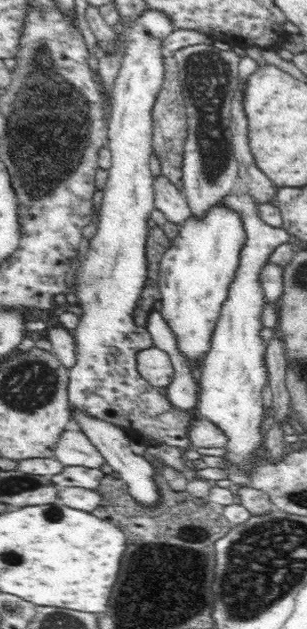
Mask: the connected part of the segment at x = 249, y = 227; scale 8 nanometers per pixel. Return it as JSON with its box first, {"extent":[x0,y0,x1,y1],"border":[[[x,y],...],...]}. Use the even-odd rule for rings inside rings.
{"extent":[196,194,291,487],"border":[[[229,194],[221,200],[221,203],[241,215],[247,240],[241,248],[239,266],[233,282],[229,284],[227,300],[216,321],[211,337],[211,348],[202,358],[196,408],[199,410],[200,418],[215,424],[229,439],[224,446],[225,456],[222,456],[229,464],[229,468],[224,469],[225,473],[232,484],[246,487],[251,486],[249,474],[255,473],[264,463],[262,458],[257,457],[257,450],[261,448],[264,440],[261,423],[268,416],[268,410],[263,406],[261,392],[268,384],[268,376],[264,357],[266,343],[259,336],[260,330],[263,329],[260,316],[265,304],[258,274],[267,264],[266,261],[275,248],[291,240],[291,234],[283,228],[265,224],[258,217],[258,205],[249,194],[242,196]]]}

